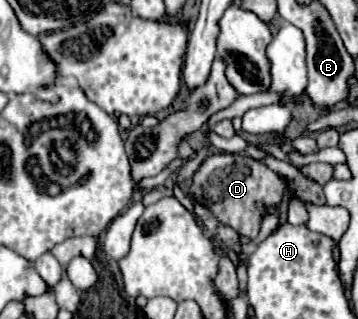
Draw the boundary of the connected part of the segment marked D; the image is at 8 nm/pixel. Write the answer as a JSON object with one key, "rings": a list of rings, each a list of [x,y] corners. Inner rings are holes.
{"rings":[[[216,154],[204,160],[204,164],[194,174],[190,188],[200,204],[208,204],[208,208],[216,212],[220,222],[232,226],[242,236],[256,238],[260,232],[262,206],[280,204],[286,182],[284,178],[278,178],[276,172],[244,154]]]}

